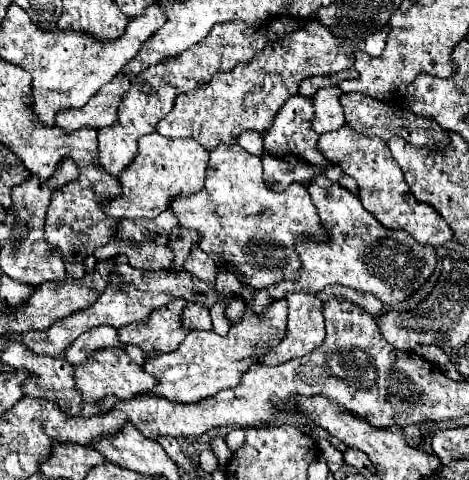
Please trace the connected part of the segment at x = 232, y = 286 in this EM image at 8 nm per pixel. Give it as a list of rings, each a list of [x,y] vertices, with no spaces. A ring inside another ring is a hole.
[[[220,270],[218,272],[218,278],[216,278],[216,290],[220,292],[220,294],[224,294],[224,296],[236,296],[238,294],[238,290],[240,290],[240,280],[232,274],[232,272],[228,272],[228,270]]]

